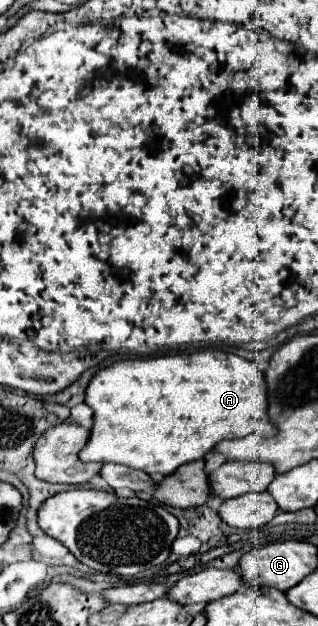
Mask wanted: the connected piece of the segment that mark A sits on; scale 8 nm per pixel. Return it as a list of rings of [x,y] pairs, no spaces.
[[[217,349],[199,350],[192,354],[176,353],[155,359],[125,359],[97,371],[85,391],[85,403],[93,411],[93,427],[89,441],[79,451],[81,461],[99,457],[107,461],[97,463],[119,463],[131,469],[147,471],[151,477],[171,475],[179,465],[203,459],[219,441],[239,439],[249,434],[262,437],[262,425],[254,425],[253,413],[257,399],[265,401],[265,435],[273,435],[275,427],[267,417],[267,387],[263,373],[247,359],[235,353],[223,353]]]

